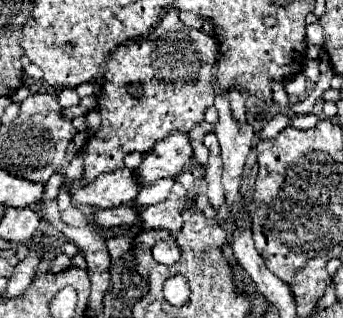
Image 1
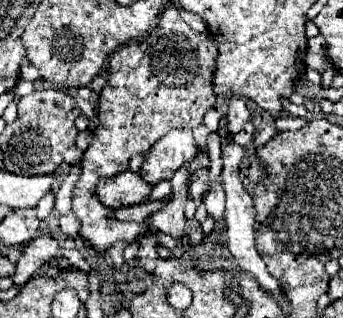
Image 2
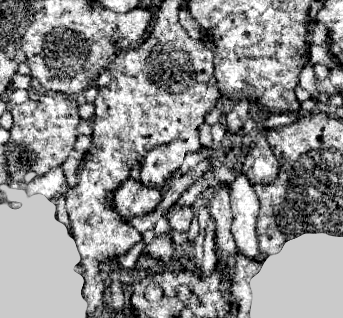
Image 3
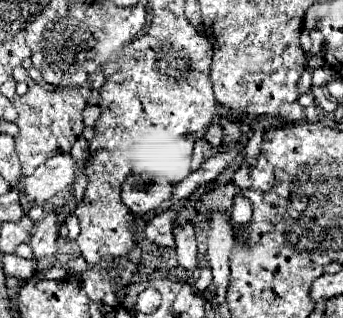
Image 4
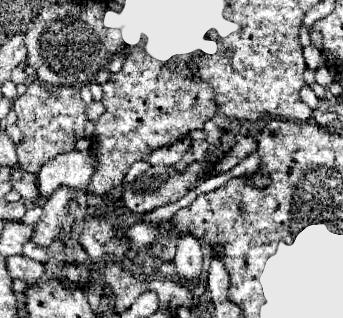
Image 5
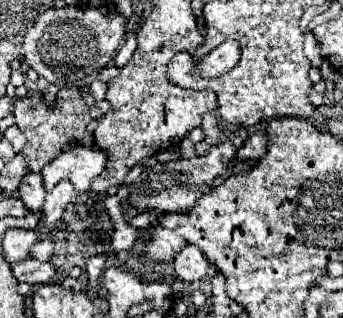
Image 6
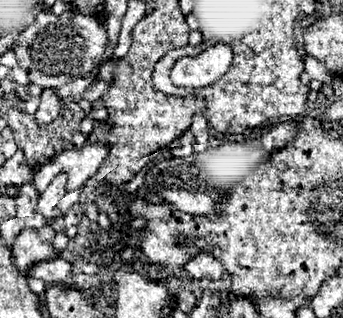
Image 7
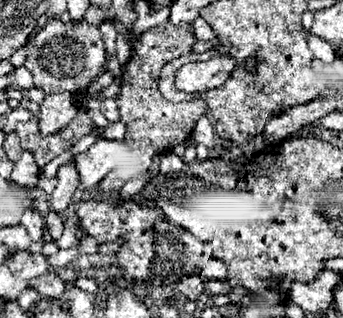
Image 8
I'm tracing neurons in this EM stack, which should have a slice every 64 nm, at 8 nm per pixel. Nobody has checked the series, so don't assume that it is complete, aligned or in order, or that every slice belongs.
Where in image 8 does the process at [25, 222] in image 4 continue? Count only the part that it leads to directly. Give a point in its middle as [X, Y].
[12, 278]

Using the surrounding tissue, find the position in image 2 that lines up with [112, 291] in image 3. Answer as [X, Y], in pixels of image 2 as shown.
[115, 284]

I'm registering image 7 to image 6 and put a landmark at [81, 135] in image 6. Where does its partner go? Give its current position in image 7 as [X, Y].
[71, 139]

